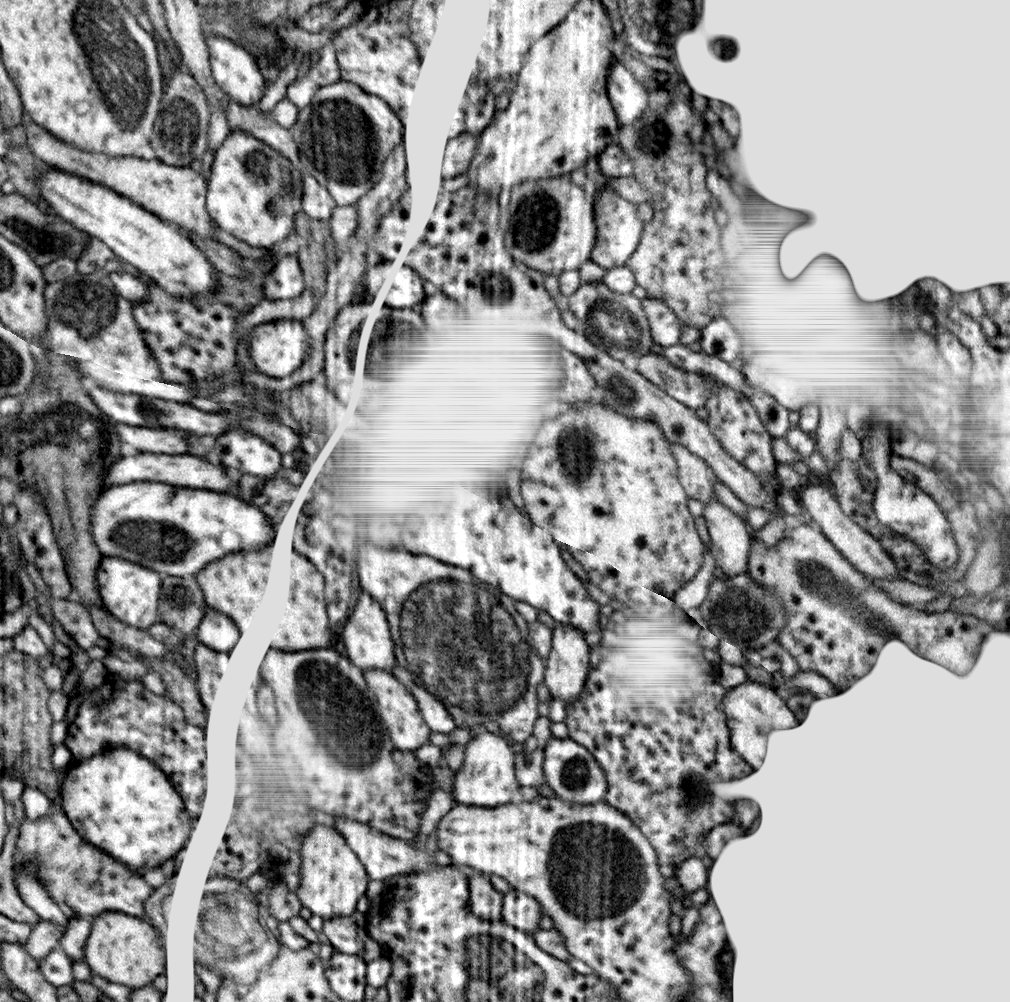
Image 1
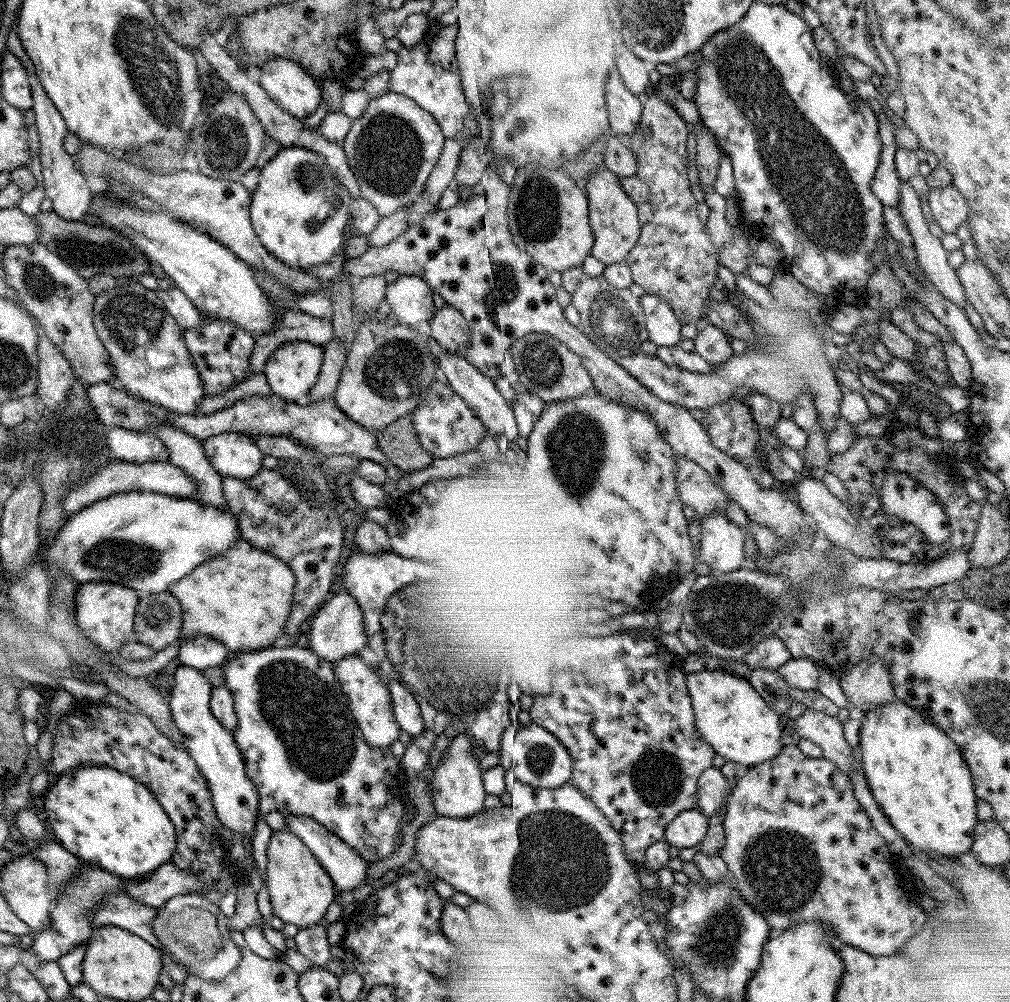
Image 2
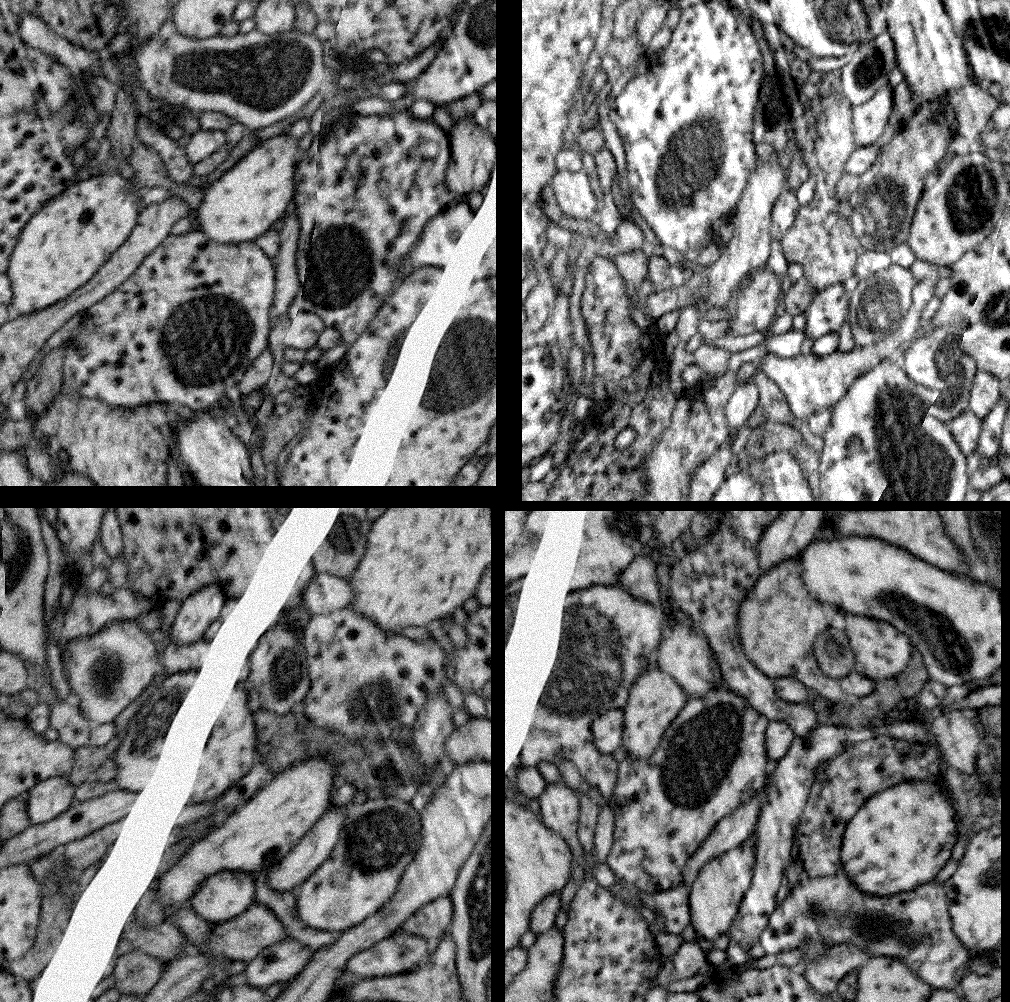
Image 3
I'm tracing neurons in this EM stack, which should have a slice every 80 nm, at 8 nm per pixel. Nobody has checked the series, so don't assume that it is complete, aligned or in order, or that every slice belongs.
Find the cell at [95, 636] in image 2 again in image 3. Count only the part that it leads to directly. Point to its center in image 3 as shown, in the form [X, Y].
[879, 649]

